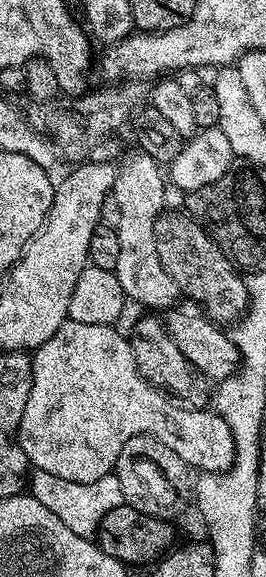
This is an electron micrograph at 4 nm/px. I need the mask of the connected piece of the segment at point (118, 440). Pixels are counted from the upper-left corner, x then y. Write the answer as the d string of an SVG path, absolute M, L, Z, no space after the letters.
M69 318L40 348L37 348L31 357L32 362L32 385L30 386L30 398L26 402L26 410L22 410L22 422L18 433L18 443L20 449L26 454L29 465L37 472L43 472L45 477L65 480L66 482L98 482L98 478L109 475L115 469L118 462L118 454L126 442L135 436L153 436L158 438L158 442L163 442L165 446L170 446L178 458L187 464L189 469L199 470L200 472L225 472L232 465L236 457L236 447L234 446L234 434L230 434L230 426L215 410L189 410L181 406L175 399L169 398L159 388L153 388L140 373L140 367L136 364L136 359L132 353L132 344L120 332L115 332L113 325L108 322L89 322L84 318Z

